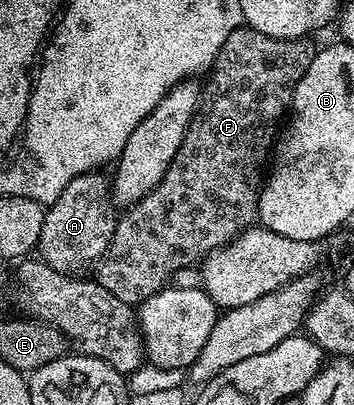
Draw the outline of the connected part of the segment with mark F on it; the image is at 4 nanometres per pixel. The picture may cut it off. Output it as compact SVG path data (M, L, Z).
M240 28L233 31L229 36L229 40L225 40L225 44L221 44L221 48L215 53L215 62L209 71L211 79L208 80L207 86L205 82L205 85L202 87L199 108L196 110L193 120L185 132L185 140L181 140L181 148L177 152L173 164L169 164L161 184L157 184L157 188L153 188L153 192L149 192L141 201L130 207L124 213L127 214L124 218L122 215L118 219L112 240L108 244L108 250L97 263L97 269L99 269L97 281L109 292L113 292L113 296L117 296L117 300L128 304L144 302L149 296L153 296L159 290L164 289L172 281L170 278L178 270L183 270L186 266L193 265L194 262L196 264L202 263L208 254L211 254L214 250L221 249L222 246L238 237L240 233L256 225L259 217L259 194L265 181L265 167L268 165L269 155L272 153L277 141L275 129L278 128L279 121L281 121L281 126L285 115L290 111L291 101L295 95L297 84L301 80L301 76L305 76L305 72L311 63L313 46L310 46L309 43L310 41L301 38L274 38L273 36L265 36L261 32L250 28Z

